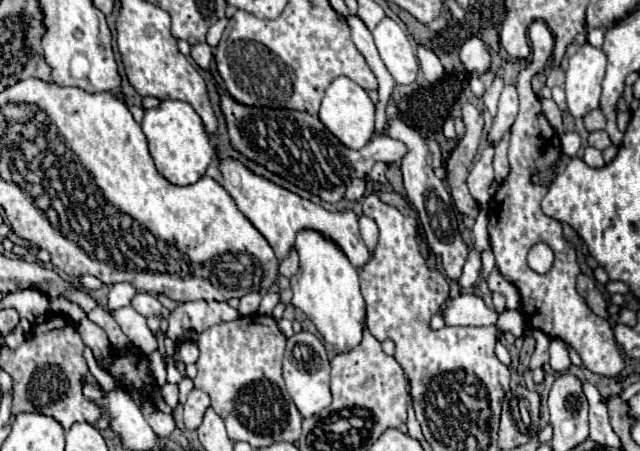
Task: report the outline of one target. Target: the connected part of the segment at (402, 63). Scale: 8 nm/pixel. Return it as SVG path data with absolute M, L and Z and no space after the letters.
M384 17L376 29L372 31L378 53L390 71L390 75L396 79L398 85L408 85L416 81L418 73L418 57L412 49L408 35L402 31L402 27L392 21L390 17Z

